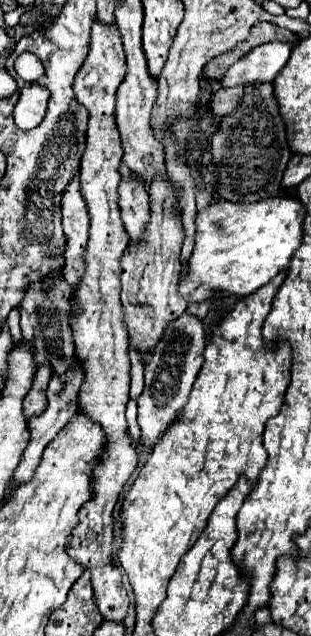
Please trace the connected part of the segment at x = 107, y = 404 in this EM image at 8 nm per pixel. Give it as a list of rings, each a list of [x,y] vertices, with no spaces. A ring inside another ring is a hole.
[[[95,18],[91,26],[91,44],[89,54],[75,76],[75,96],[89,110],[89,126],[87,126],[87,144],[85,154],[81,158],[81,194],[87,202],[87,210],[91,216],[91,232],[89,244],[85,252],[85,274],[75,290],[75,298],[81,304],[81,312],[71,322],[71,330],[75,336],[75,354],[83,362],[85,382],[79,392],[81,412],[95,418],[107,434],[105,452],[93,472],[93,490],[95,496],[83,504],[79,510],[79,522],[71,530],[71,540],[67,554],[75,558],[83,568],[91,572],[91,584],[95,592],[97,606],[105,620],[123,620],[129,608],[129,596],[123,588],[121,572],[113,562],[113,508],[119,502],[121,490],[127,478],[137,468],[139,454],[131,446],[131,438],[127,434],[125,422],[125,404],[129,400],[129,342],[127,328],[123,326],[123,304],[121,304],[121,258],[129,246],[127,232],[123,230],[123,222],[119,218],[119,162],[123,158],[121,136],[115,124],[115,92],[125,78],[125,62],[123,62],[123,44],[121,34],[115,22],[111,26],[103,26]]]

